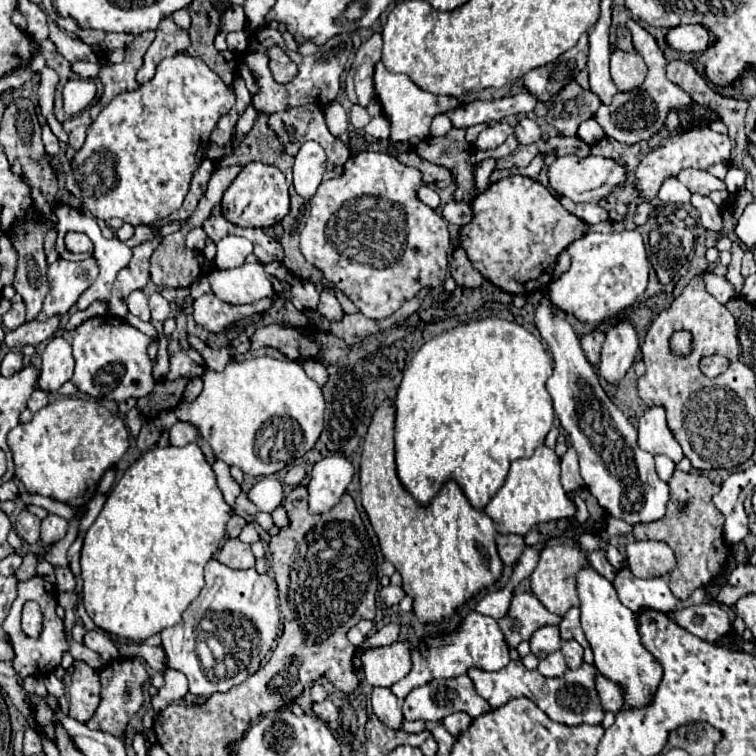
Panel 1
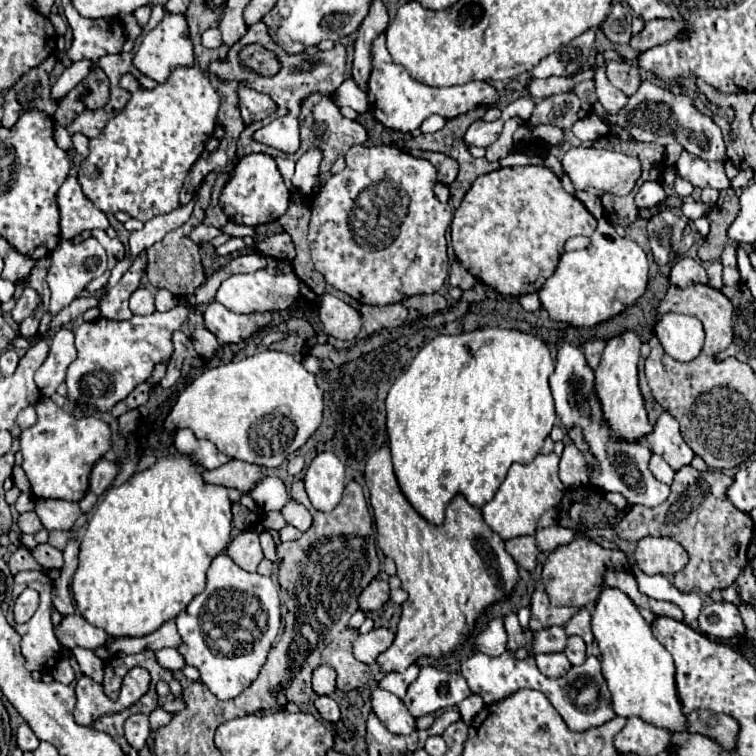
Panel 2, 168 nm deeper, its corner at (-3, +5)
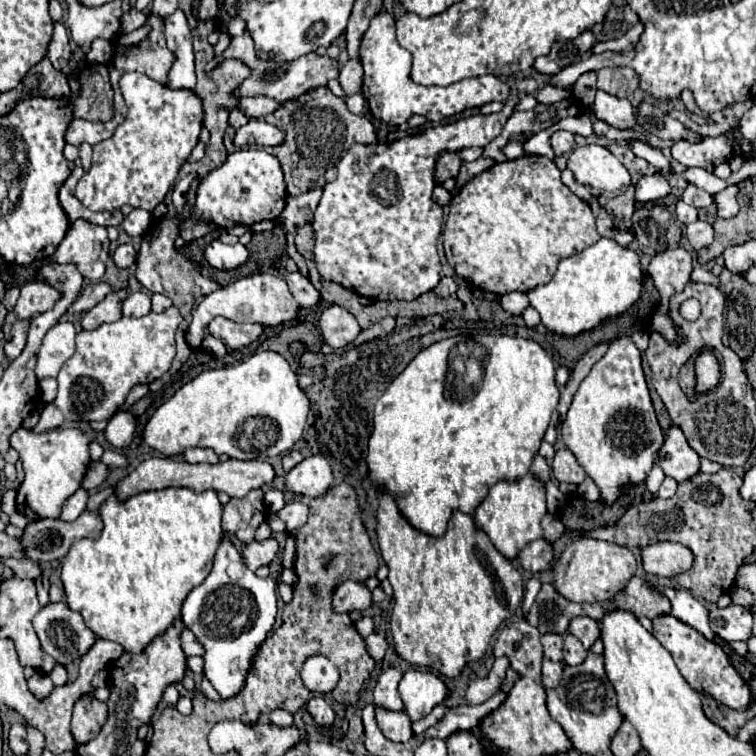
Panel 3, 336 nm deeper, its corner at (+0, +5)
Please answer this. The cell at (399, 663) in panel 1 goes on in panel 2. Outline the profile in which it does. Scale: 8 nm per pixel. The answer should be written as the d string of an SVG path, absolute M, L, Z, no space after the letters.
M386 444L368 458L366 484L378 528L378 546L384 556L394 560L402 590L408 594L408 600L402 604L396 638L392 646L378 656L378 664L384 672L404 672L422 656L442 658L452 654L456 646L470 636L480 614L494 602L504 600L504 590L484 566L484 558L506 558L506 598L516 590L518 568L514 558L504 550L504 540L490 530L482 512L470 506L464 496L456 496L448 504L446 520L440 526L416 514L398 488Z

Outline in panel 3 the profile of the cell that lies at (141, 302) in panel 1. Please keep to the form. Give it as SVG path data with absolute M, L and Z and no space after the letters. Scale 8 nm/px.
M131 292L123 302L123 316L145 316L151 312L151 296L145 292Z

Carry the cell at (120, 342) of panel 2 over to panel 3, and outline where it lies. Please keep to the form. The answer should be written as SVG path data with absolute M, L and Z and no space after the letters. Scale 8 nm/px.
M171 306L161 314L149 312L141 318L121 318L95 330L81 330L75 338L75 354L57 376L59 392L55 404L65 418L75 422L111 418L135 384L151 384L161 378L175 358L175 332L181 320L179 310Z

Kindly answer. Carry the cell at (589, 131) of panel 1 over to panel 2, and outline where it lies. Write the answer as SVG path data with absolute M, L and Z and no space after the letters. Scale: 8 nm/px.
M590 114L590 116L574 122L572 132L582 142L596 142L598 138L602 138L602 136L608 134L608 124L604 120L600 120L596 114Z

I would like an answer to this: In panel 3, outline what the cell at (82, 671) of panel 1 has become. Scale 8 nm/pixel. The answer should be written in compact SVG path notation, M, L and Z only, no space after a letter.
M91 694L81 696L75 702L73 708L73 722L71 722L71 734L77 744L89 742L89 738L95 738L105 724L108 717L106 703L97 700Z

